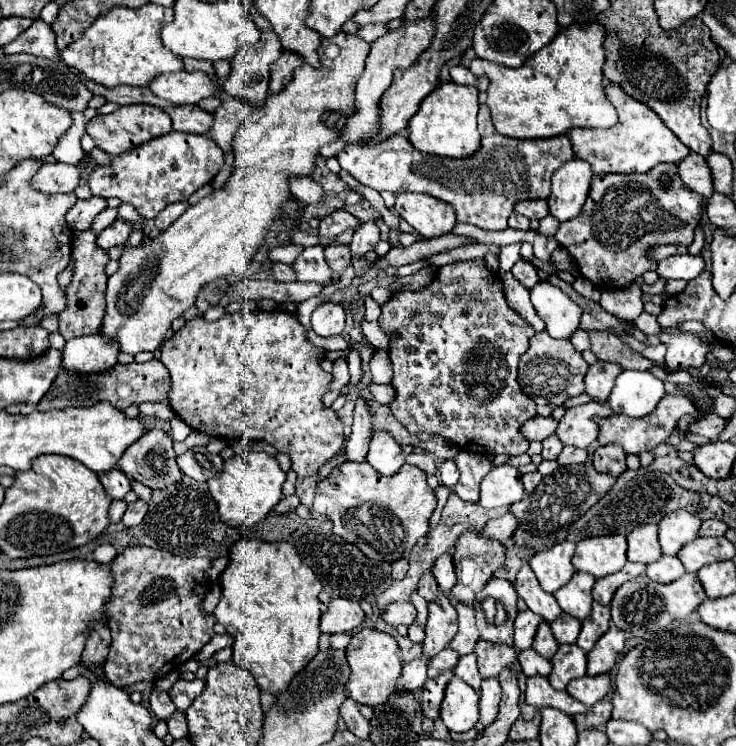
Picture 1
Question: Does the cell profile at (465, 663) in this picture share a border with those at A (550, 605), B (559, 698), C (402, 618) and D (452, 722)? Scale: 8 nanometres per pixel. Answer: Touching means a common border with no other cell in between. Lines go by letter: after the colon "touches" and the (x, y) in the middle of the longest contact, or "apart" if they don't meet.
A: apart
B: apart
C: apart
D: touches (467, 683)

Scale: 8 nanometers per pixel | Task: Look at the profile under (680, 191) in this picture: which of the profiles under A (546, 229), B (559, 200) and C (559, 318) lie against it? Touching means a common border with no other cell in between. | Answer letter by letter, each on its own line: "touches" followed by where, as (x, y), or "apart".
A: touches (557, 229)
B: touches (583, 203)
C: apart

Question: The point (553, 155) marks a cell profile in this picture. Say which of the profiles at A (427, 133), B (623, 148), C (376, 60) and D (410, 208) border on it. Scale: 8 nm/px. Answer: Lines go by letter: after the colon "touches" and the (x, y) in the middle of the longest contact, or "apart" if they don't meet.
A: touches (451, 157)
B: touches (570, 144)
C: touches (357, 143)
D: touches (435, 198)

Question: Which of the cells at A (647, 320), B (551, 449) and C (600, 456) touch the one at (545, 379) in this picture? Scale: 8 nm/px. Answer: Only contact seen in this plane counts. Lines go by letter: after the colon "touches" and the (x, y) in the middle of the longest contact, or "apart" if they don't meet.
A: apart
B: apart
C: apart

